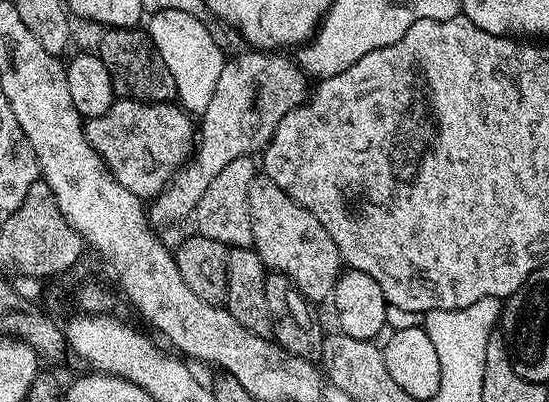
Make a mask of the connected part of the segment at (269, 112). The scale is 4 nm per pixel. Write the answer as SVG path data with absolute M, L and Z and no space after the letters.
M245 51L238 57L230 56L219 83L211 95L211 103L199 117L199 132L195 137L195 152L182 165L177 176L165 186L162 193L152 198L147 214L154 226L173 225L176 221L192 218L207 183L236 157L260 154L275 136L275 129L289 111L305 102L311 92L311 81L296 60L276 57L273 51Z

